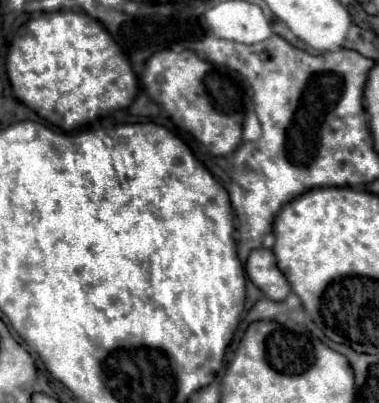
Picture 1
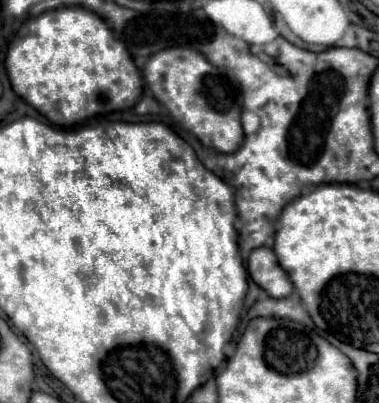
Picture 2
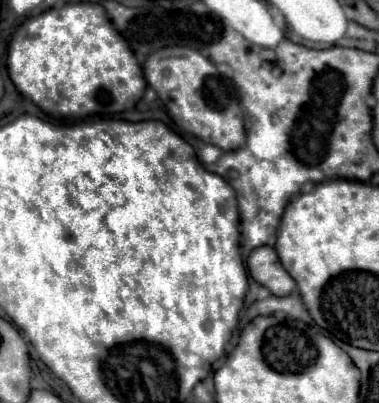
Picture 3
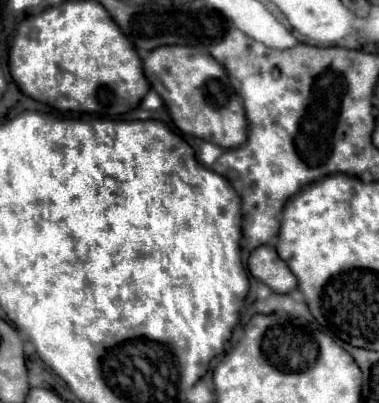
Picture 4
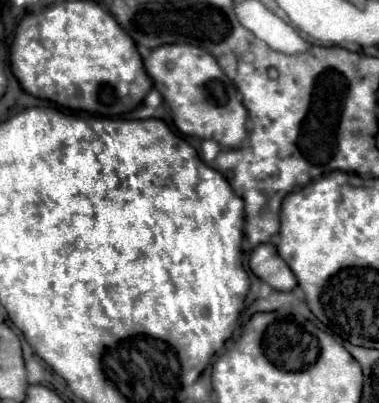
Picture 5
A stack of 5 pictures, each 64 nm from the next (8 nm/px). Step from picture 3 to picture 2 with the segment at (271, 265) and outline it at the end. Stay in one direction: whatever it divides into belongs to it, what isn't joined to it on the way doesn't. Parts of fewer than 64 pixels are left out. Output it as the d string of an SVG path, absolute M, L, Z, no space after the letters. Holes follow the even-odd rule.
M262 246L262 248L252 250L252 254L248 258L248 274L272 298L286 298L294 290L290 278L280 268L278 258L276 258L272 248Z

